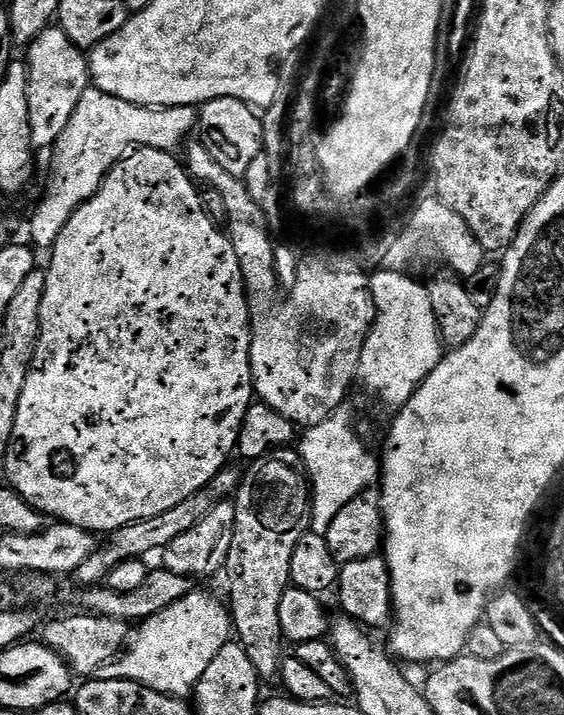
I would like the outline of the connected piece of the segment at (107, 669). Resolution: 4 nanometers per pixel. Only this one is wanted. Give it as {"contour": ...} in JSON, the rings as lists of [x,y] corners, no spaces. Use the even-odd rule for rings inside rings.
{"contour":[[[193,590],[190,594],[186,594],[186,598],[178,598],[178,602],[166,606],[166,610],[154,614],[149,620],[139,625],[140,633],[137,636],[135,633],[130,647],[111,664],[100,669],[99,679],[133,680],[159,692],[165,692],[168,696],[187,697],[187,692],[189,695],[202,678],[202,674],[206,674],[210,662],[214,662],[218,650],[222,650],[222,646],[226,646],[233,639],[232,613],[229,605],[223,599],[221,600],[216,596],[211,596],[208,592],[200,592],[200,590]]]}

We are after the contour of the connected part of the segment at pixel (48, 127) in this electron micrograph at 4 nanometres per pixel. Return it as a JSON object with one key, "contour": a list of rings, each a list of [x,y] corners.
{"contour":[[[50,26],[27,45],[28,101],[30,102],[30,138],[37,150],[51,149],[66,130],[66,122],[74,114],[74,106],[82,102],[82,94],[90,87],[88,56],[85,49],[74,46],[59,26]]]}

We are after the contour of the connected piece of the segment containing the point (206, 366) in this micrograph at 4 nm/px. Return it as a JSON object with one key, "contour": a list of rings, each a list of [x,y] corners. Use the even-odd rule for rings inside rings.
{"contour":[[[137,148],[129,151],[123,160],[114,165],[108,172],[107,178],[100,183],[100,189],[73,214],[70,222],[64,224],[62,234],[58,234],[55,244],[50,249],[50,255],[52,255],[52,261],[46,265],[48,273],[46,294],[42,294],[38,350],[34,354],[30,374],[26,374],[26,387],[22,389],[22,398],[18,398],[18,418],[14,421],[14,438],[10,442],[10,450],[6,454],[6,458],[2,461],[2,468],[8,471],[9,481],[7,480],[7,483],[11,489],[17,492],[30,506],[36,508],[45,518],[51,518],[61,524],[73,524],[87,532],[111,534],[127,524],[133,524],[146,518],[154,518],[158,514],[166,514],[166,510],[178,506],[178,502],[186,502],[186,498],[190,498],[190,494],[202,490],[202,486],[206,486],[206,482],[214,479],[229,463],[228,455],[233,455],[236,452],[236,439],[240,433],[242,418],[254,402],[252,367],[250,366],[252,316],[248,313],[248,294],[244,291],[244,275],[240,269],[238,254],[234,250],[231,239],[204,213],[204,197],[197,181],[189,176],[187,167],[173,153],[163,152],[157,148]]]}

